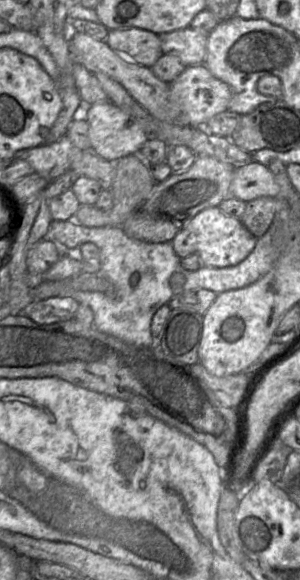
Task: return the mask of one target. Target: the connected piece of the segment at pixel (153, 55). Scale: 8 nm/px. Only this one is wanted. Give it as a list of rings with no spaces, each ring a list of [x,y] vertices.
[[[140,28],[108,30],[105,41],[124,60],[148,68],[163,55],[159,35]]]

